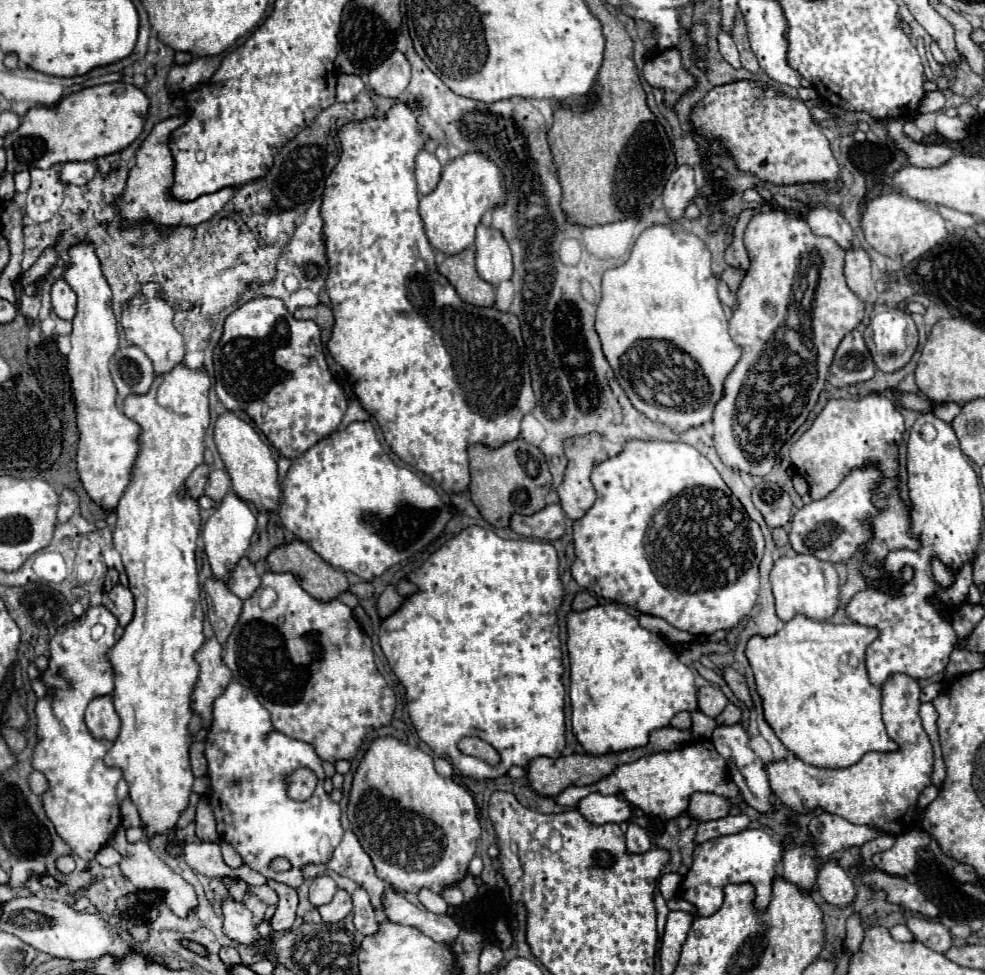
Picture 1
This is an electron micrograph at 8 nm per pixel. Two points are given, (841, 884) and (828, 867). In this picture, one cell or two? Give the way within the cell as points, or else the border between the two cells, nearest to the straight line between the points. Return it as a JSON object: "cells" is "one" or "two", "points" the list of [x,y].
{"cells":"one","points":[[835,876]]}

